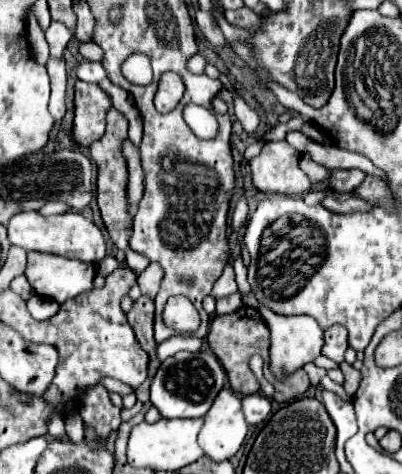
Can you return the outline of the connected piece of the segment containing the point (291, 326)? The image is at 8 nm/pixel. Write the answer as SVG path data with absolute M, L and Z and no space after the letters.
M259 307L259 313L271 331L271 371L275 377L281 377L283 373L291 375L293 371L301 369L305 363L313 361L321 353L325 337L323 337L323 329L313 317L309 315L283 317L275 311L269 311L267 307Z

